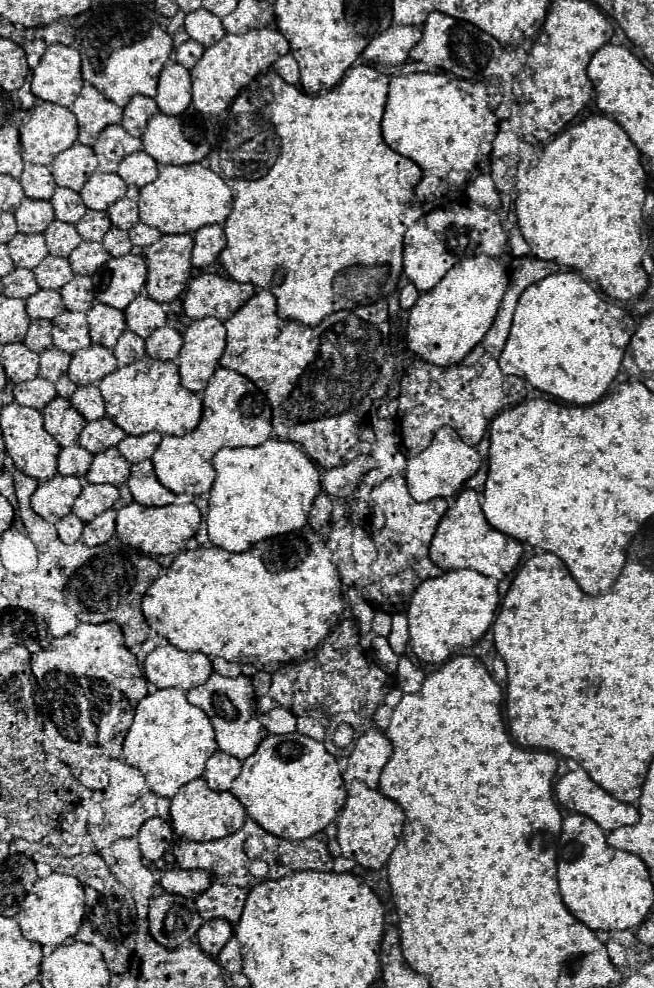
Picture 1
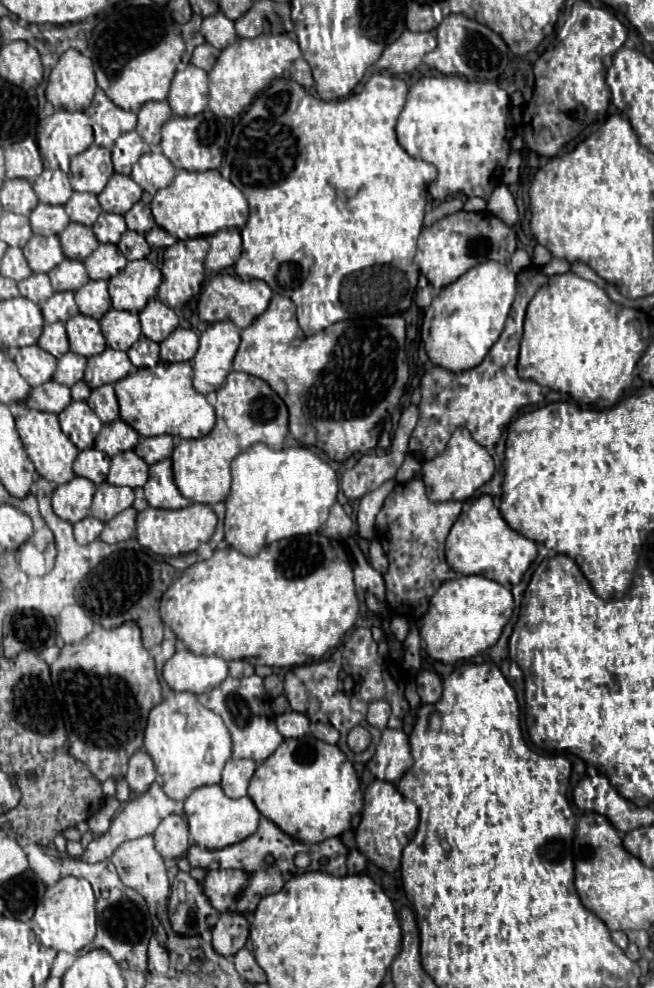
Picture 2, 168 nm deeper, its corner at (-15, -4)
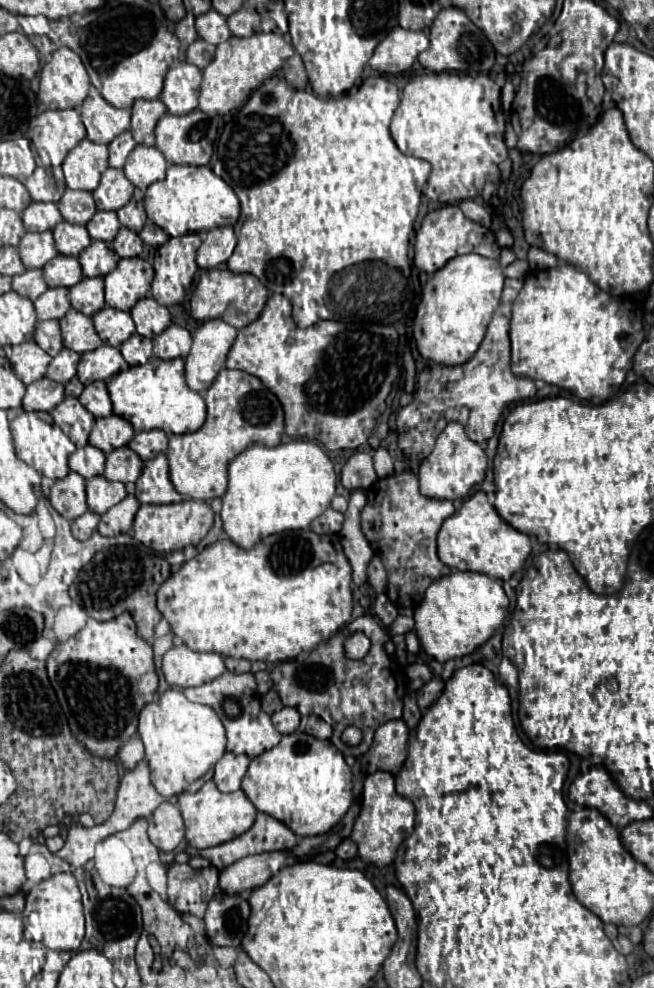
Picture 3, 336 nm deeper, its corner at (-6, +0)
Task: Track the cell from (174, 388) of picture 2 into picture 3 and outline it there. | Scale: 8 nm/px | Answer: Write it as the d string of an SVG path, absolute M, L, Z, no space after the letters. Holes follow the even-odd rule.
M151 357L145 365L129 367L113 375L107 381L107 389L113 401L115 415L127 419L133 429L151 431L161 429L165 433L191 433L205 423L205 401L197 391L191 391L185 383L185 361L183 359L157 359Z

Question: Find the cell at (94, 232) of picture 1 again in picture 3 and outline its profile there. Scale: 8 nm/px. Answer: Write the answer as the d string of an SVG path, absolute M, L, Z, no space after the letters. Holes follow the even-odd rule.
M97 211L93 215L93 219L87 223L87 231L91 235L91 239L101 239L111 243L111 239L115 239L117 231L119 231L119 219L115 211Z

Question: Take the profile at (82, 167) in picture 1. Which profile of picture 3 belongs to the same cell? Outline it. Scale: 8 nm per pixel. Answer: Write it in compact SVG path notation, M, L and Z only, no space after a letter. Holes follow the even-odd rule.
M83 139L63 161L63 173L69 189L95 191L101 173L107 169L107 145Z

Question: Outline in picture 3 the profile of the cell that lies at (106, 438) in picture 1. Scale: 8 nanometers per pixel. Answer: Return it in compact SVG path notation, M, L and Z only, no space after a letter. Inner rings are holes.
M111 415L105 419L97 419L95 427L89 435L89 443L103 453L111 453L117 447L125 447L133 439L135 431L131 423L127 423L119 415Z

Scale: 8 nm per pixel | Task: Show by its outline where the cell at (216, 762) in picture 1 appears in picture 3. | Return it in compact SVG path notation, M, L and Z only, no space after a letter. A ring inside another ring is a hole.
M225 753L221 761L215 765L215 775L213 781L219 791L231 793L241 789L241 779L247 773L249 767L249 757L247 755L235 755L235 753Z

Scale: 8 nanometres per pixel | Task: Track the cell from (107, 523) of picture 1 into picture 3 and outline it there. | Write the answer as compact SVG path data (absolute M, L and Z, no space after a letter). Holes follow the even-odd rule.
M127 495L123 499L123 503L117 503L115 507L111 507L111 511L101 515L101 523L99 523L97 531L105 537L113 537L117 533L129 531L133 527L133 517L135 517L139 505L141 503L135 499L135 495Z

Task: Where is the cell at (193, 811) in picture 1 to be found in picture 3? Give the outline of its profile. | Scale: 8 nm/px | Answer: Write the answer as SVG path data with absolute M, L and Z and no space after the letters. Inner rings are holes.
M207 781L197 793L181 793L179 795L179 809L185 821L185 839L195 849L207 849L221 845L225 841L231 841L239 837L243 831L247 831L257 815L255 805L247 799L243 791L235 793L221 793L213 781Z

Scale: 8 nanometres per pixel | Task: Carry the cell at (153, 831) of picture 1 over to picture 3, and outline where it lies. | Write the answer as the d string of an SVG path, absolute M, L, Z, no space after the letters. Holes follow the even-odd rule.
M165 801L153 811L149 817L149 839L157 849L165 853L175 851L183 845L185 827L177 805Z

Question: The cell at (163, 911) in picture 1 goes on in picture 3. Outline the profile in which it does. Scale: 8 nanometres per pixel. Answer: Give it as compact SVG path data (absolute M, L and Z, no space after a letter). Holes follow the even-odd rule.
M175 863L169 869L169 903L181 913L181 915L195 915L203 917L207 903L217 891L219 885L219 871L211 867L211 875L205 875L205 891L197 879L191 875L197 875L197 871L183 863Z

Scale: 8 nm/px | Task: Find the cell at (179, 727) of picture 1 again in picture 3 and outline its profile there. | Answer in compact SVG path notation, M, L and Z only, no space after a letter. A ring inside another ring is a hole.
M169 689L139 713L139 733L145 745L145 759L151 769L151 783L163 795L179 795L213 770L225 753L225 727L211 707L189 701L179 689Z

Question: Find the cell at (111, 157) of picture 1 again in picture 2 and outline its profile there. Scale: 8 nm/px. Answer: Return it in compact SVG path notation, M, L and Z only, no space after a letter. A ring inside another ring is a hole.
M128 131L124 135L120 135L112 147L112 163L114 163L114 169L116 173L122 173L122 175L130 175L132 171L132 165L144 155L144 153L150 153L150 145L144 143L140 139L140 135L136 131Z

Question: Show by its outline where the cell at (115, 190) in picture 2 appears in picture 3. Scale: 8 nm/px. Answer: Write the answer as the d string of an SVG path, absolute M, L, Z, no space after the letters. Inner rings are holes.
M109 167L103 177L99 187L93 191L97 209L105 211L117 211L119 207L125 207L129 199L133 197L133 183L125 177L123 169L113 169Z

